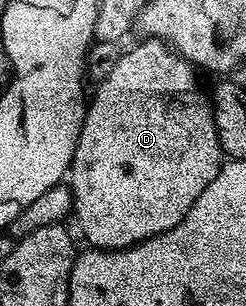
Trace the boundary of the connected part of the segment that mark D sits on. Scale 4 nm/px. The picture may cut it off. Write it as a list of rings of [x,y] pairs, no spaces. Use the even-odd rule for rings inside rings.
[[[143,41],[140,47],[135,47],[132,51],[124,50],[119,59],[109,69],[109,77],[105,77],[102,83],[94,88],[95,96],[90,96],[85,107],[83,117],[83,128],[79,134],[79,140],[75,146],[75,152],[71,158],[69,168],[69,183],[71,179],[71,195],[75,198],[75,219],[79,222],[79,227],[83,230],[83,235],[88,239],[92,248],[101,251],[122,251],[129,247],[135,247],[138,243],[143,243],[146,239],[157,237],[169,229],[173,229],[189,213],[189,209],[205,193],[209,181],[217,177],[219,168],[225,162],[225,152],[217,137],[215,128],[215,113],[212,100],[205,92],[199,88],[199,79],[196,68],[185,59],[180,59],[174,51],[170,50],[165,43],[158,41]]]

